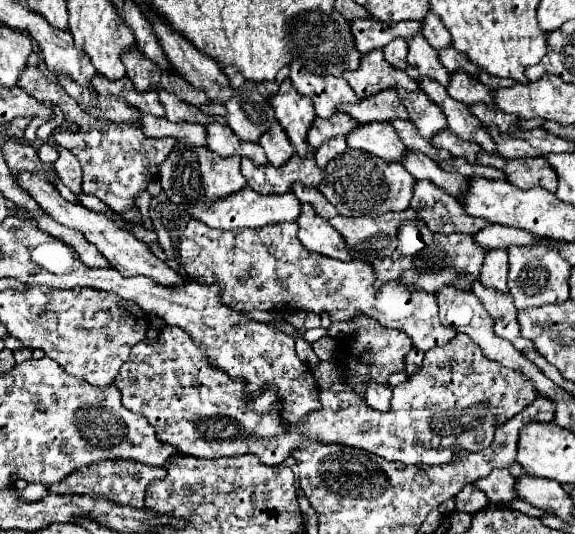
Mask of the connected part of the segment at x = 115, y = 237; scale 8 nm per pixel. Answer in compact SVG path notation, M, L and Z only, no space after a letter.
M21 172L19 178L17 178L17 184L19 184L21 188L25 188L25 190L31 194L31 198L33 198L53 220L57 220L59 224L63 224L63 226L67 226L67 228L75 228L75 230L83 232L85 238L87 238L91 244L95 244L95 246L99 248L99 252L109 260L109 264L111 264L115 270L119 270L123 276L137 276L137 274L141 274L141 276L149 276L155 284L161 284L161 286L165 286L165 288L179 288L179 286L183 286L185 280L183 280L183 276L181 276L179 272L175 272L175 270L169 268L163 260L159 260L159 258L149 250L147 244L135 240L127 230L117 228L105 214L99 214L99 212L93 212L93 210L89 210L89 208L85 208L85 206L71 204L71 202L63 200L61 194L57 192L57 188L55 188L53 184L45 182L45 180L39 178L39 176L33 176L33 174L29 174L29 172Z

